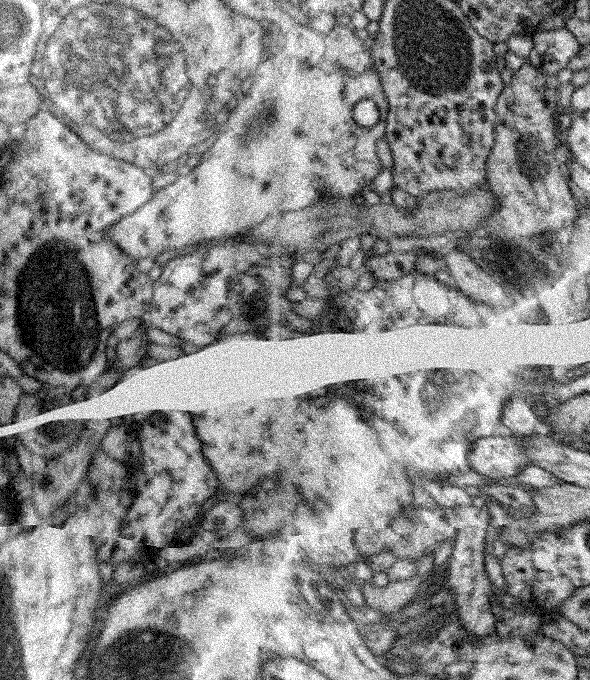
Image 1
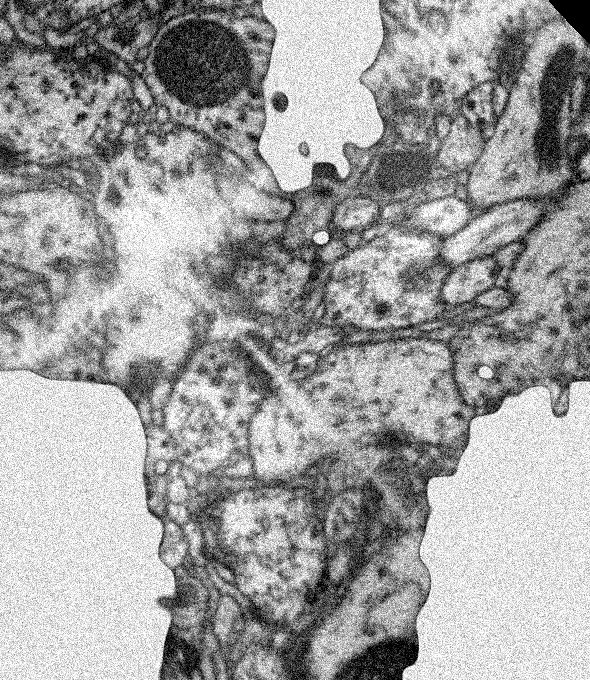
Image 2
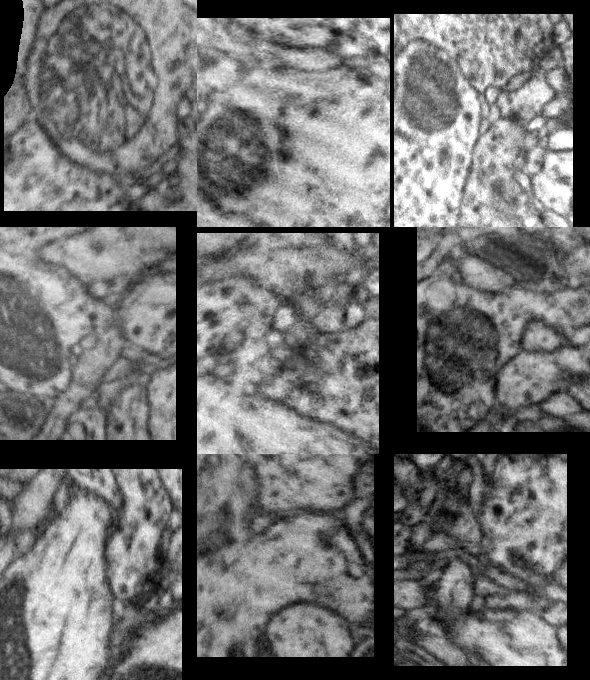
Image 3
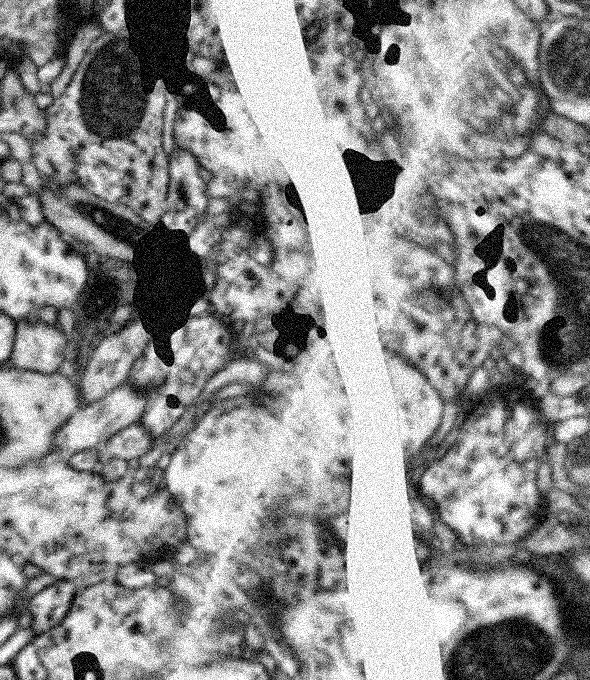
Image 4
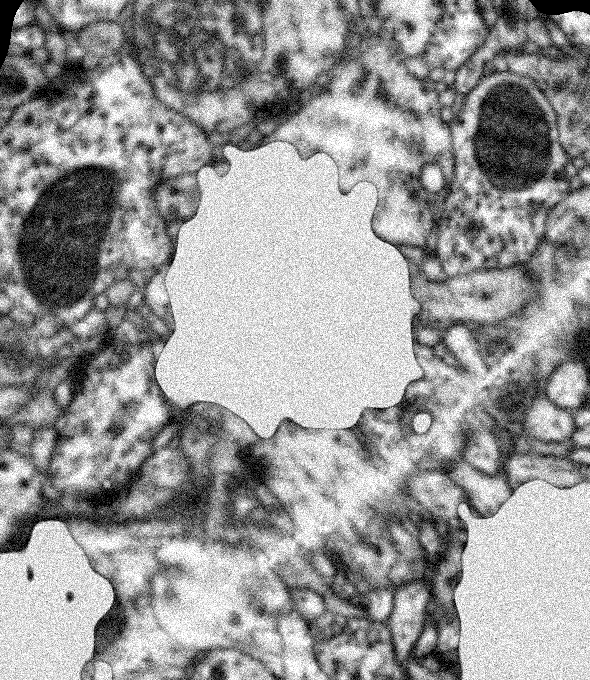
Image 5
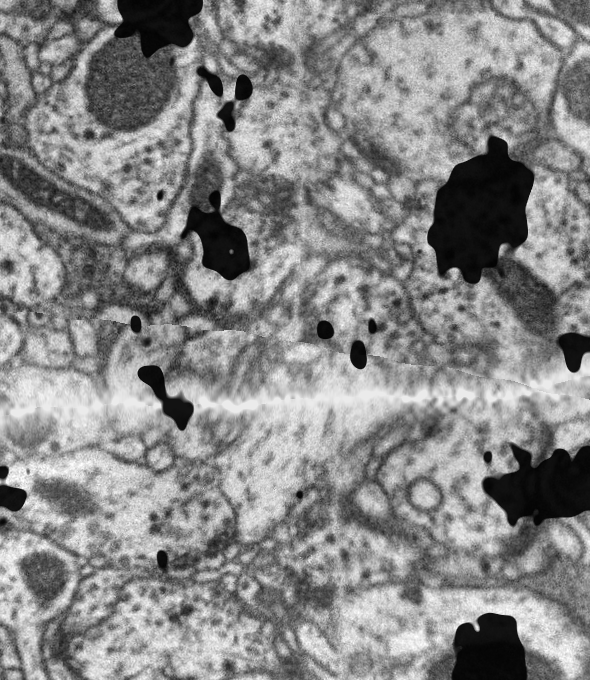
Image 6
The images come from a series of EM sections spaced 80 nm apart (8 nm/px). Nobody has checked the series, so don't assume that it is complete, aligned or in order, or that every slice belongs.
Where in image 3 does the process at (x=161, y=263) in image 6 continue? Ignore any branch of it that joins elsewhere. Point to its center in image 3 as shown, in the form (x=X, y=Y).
(x=477, y=273)

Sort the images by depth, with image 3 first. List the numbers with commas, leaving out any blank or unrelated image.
3, 1, 5, 2, 4, 6

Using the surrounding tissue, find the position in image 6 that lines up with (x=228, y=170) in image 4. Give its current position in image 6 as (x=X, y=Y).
(x=256, y=173)

